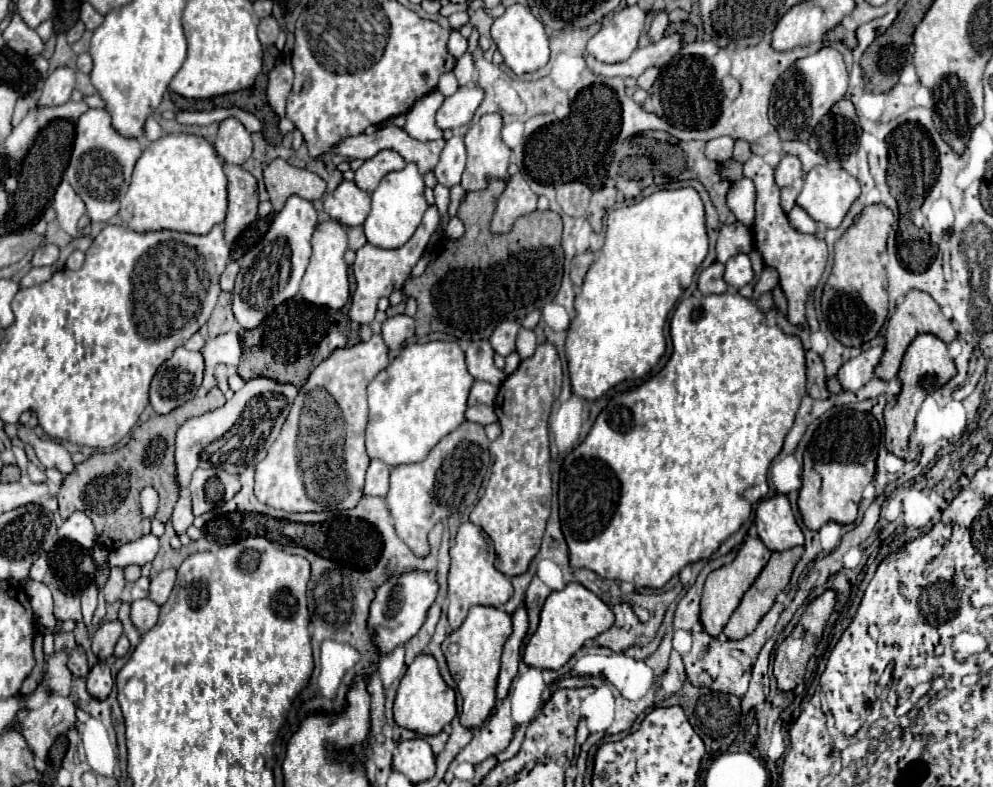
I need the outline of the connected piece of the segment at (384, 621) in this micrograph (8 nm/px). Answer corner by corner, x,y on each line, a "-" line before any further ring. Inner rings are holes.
410,572
404,576
392,576
386,584
378,588
370,608
368,628
374,634
376,646
382,654
390,654
396,646
406,644
420,630
436,598
436,592
438,592
438,582
428,572

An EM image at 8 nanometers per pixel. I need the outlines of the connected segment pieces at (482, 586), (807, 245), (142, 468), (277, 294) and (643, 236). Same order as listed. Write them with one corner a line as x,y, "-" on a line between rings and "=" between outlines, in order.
464,522
458,528
454,546
450,548
450,570
448,570
448,622
450,628
456,630
462,626
470,606
482,604
482,606
504,606
508,598
512,596
514,588
510,584
510,578
504,576
494,568
496,554
492,550
492,540
476,528
472,522
=
752,154
744,162
744,176
748,176
756,186
756,222
754,222
754,244
764,256
764,264
774,266
780,274
780,286
788,298
788,318
792,324
806,324
806,298
810,290
816,288
828,258
828,248
824,240
818,240
812,234
796,232
786,218
786,212
780,206
780,188
774,182
774,168
768,166
760,156
=
220,388
210,390
206,396
196,396
182,404
180,408
172,410
166,416
154,416
148,422
140,424
126,446
108,452
108,454
94,454
86,462
78,464
76,470
64,476
64,484
60,488
58,504
60,504
60,518
68,520
74,510
82,510
90,516
96,528
98,542
106,548
114,550
122,544
134,542
146,534
150,534
150,520
144,522
142,508
140,508
140,490
144,486
160,486
160,516
170,516
174,504
178,500
178,482
176,482
176,462
174,462
174,436
176,430
192,416
200,416
204,412
216,410
224,404
224,394
=
290,196
286,206
276,214
270,230
264,236
264,242
254,246
248,254
244,254
238,264
240,272
236,276
236,286
232,292
232,310
234,316
244,330
252,330
262,324
262,320
282,302
294,298
300,290
302,276
306,272
310,260
310,238
316,228
316,210
312,202
=
680,188
680,190
658,190
650,196
646,196
642,202
626,206
626,208
618,208
612,210
608,214
608,222
606,222
606,242
602,246
602,250
596,254
596,260
592,262
582,290
574,300
574,308
576,308
576,318
570,322
570,330
566,336
566,360
568,360
568,376
570,376
570,386
572,392
584,400
598,400
602,398
610,388
614,388
616,384
622,384
626,380
640,380
644,378
662,358
662,354
666,352
666,340
664,340
664,322
670,314
670,310
674,308
676,300
682,296
682,292
690,286
690,282
694,280
696,270
700,268
700,264
704,262
708,254
708,236
706,236
706,226
704,226
704,206
702,200
698,196
698,192
694,188

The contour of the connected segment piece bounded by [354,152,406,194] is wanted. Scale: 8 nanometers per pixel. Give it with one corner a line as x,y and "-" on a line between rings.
380,152
380,156
374,156
372,160
366,160
358,170
356,170
356,176
354,176
354,184
372,194
374,188
378,186
378,182
388,174
388,172
394,172
394,170
402,170
406,166
404,160
400,160
400,156
396,156
396,152

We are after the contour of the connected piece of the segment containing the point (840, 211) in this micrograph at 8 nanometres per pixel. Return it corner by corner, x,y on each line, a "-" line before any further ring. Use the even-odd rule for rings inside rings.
816,166
808,172
806,180
804,180
804,188
798,196
798,204
820,224
826,228
838,228
840,222
844,220
844,216
848,214
850,206
854,204
854,200
860,196
860,184
858,180
848,174
842,166

